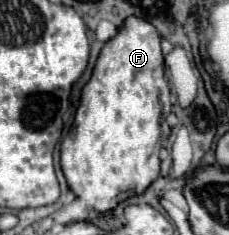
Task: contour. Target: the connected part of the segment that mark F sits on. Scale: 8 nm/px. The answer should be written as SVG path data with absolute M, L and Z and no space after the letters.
M129 17L125 21L125 27L117 33L117 37L113 37L111 41L105 43L105 47L101 49L101 55L97 59L97 65L93 69L93 75L91 75L91 81L83 87L83 93L81 93L81 105L77 109L77 115L75 115L75 125L73 129L69 131L69 135L63 139L61 143L61 169L63 169L63 175L69 183L69 189L75 193L75 197L83 199L85 203L89 203L97 213L107 213L107 211L113 211L125 197L131 197L131 195L141 195L157 177L159 177L159 165L161 165L161 159L159 159L159 151L161 151L161 137L163 133L167 135L167 125L165 125L165 119L167 115L171 113L171 91L167 87L167 79L165 79L165 65L163 65L163 55L161 55L161 37L155 33L155 27L147 21L139 21L137 17Z

